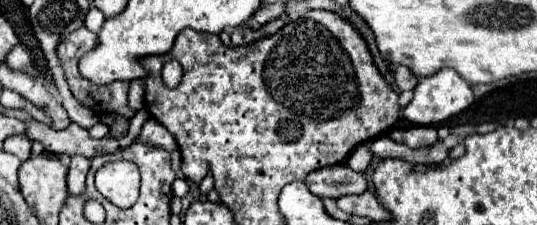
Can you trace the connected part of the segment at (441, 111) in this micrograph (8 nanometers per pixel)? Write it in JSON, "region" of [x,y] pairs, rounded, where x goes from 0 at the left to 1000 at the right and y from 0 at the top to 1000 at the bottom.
{"region":[[[825,302],[814,329],[780,356],[780,373],[769,400],[769,444],[754,471],[750,516],[777,560],[810,560],[810,551],[829,542],[832,524],[862,498],[870,471],[877,471],[877,453],[881,453],[877,382],[870,364],[862,364],[862,347],[855,347],[855,329],[847,329],[847,311]]]}

